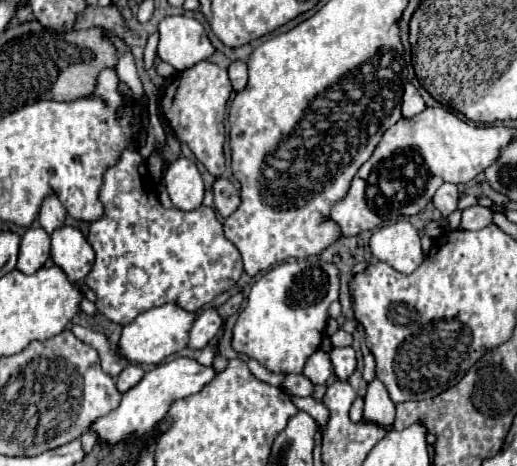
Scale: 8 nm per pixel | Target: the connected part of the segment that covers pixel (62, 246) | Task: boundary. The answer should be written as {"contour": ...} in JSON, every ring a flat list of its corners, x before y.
{"contour":[[63,226,51,234,51,260,65,272,69,282,79,282,89,274,95,252,77,228]]}

